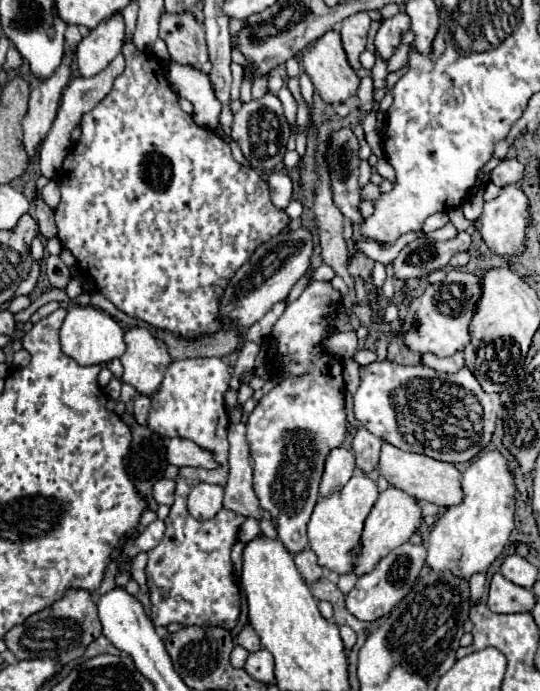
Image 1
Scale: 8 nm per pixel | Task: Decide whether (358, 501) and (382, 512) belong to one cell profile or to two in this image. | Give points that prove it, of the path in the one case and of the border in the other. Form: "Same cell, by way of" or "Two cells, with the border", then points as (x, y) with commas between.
Two cells, with the border (352, 573), (353, 555), (359, 553), (360, 536), (364, 529), (364, 522), (372, 511), (379, 493)

